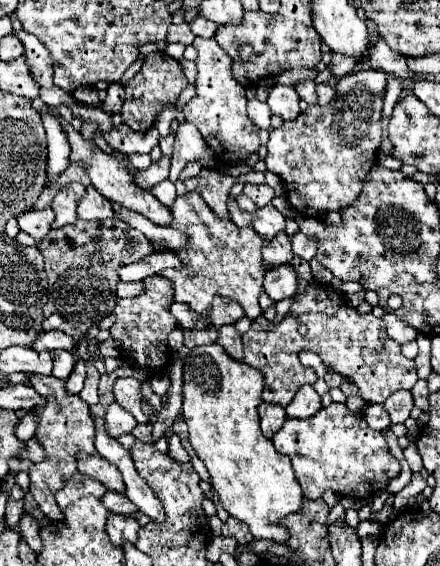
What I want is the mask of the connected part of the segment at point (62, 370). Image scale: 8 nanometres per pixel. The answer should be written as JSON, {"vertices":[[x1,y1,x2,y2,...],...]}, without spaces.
{"vertices":[[56,350,54,352,54,368,52,368,52,376,60,378,60,380,66,380,74,368,76,360,70,352,66,350]]}

